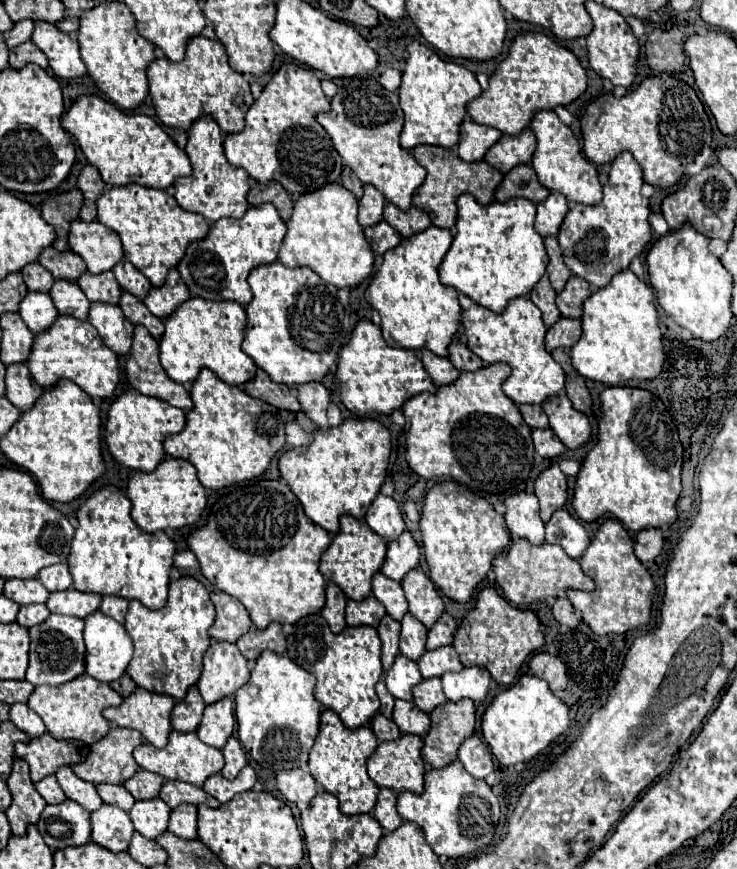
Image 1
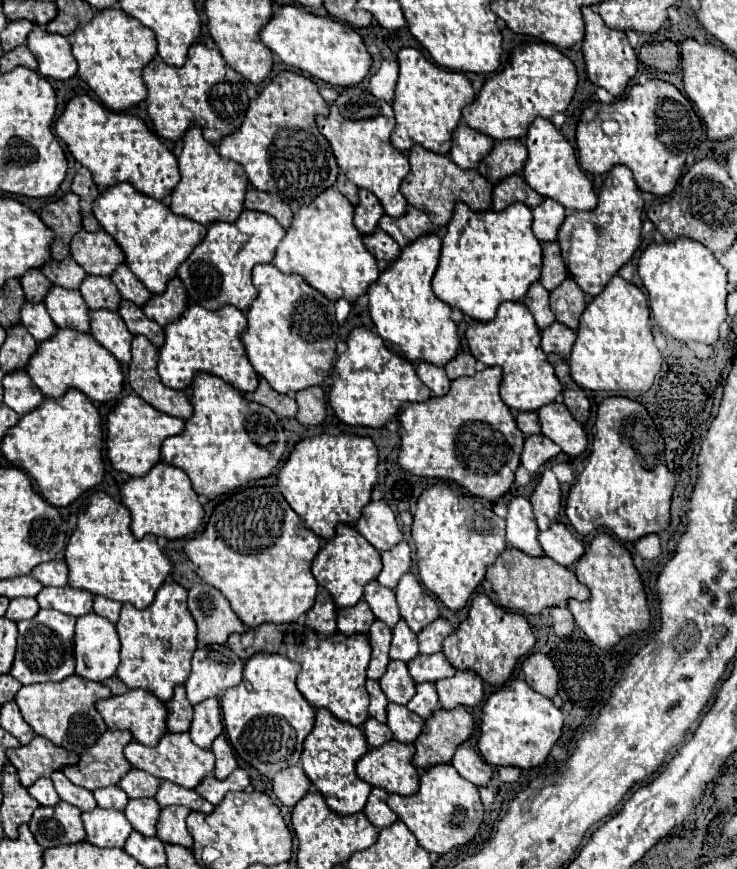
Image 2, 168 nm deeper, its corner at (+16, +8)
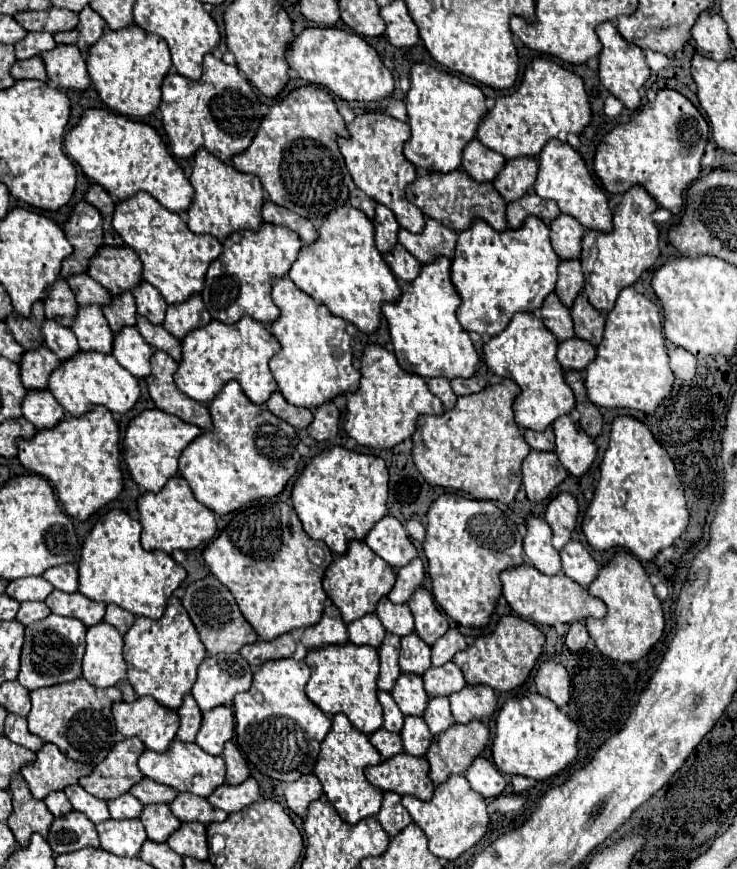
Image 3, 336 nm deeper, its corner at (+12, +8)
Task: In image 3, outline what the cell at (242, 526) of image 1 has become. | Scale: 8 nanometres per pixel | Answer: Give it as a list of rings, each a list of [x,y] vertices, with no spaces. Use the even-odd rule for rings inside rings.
[[[272,501],[234,513],[228,527],[204,549],[202,555],[212,575],[216,575],[220,583],[234,593],[244,619],[254,627],[260,639],[272,641],[284,633],[306,629],[308,625],[316,625],[316,621],[320,621],[324,601],[328,599],[322,589],[322,579],[326,567],[334,561],[334,555],[322,541],[314,541],[306,535],[298,515],[288,503]]]

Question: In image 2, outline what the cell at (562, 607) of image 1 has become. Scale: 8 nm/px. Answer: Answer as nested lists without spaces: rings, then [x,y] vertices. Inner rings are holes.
[[[556,607],[556,609],[548,609],[550,617],[552,617],[552,629],[558,637],[570,637],[572,631],[576,629],[574,625],[574,617],[566,607]]]

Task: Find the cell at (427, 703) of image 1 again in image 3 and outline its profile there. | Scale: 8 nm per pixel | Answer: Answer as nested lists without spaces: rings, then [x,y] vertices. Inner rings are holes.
[[[432,697],[428,703],[428,709],[424,713],[424,721],[428,723],[428,727],[434,735],[440,735],[448,727],[452,727],[454,721],[452,721],[452,711],[450,711],[448,699],[446,697]]]

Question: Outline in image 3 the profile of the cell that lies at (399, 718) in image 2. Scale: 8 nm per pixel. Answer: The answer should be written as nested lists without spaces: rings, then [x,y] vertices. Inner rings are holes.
[[[406,717],[400,735],[404,741],[404,751],[414,757],[424,757],[434,739],[422,717]]]

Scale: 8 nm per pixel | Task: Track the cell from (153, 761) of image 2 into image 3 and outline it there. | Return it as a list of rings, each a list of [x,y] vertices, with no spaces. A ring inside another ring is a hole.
[[[174,741],[170,745],[170,749],[166,753],[156,753],[156,751],[144,751],[138,759],[138,767],[140,771],[162,783],[162,785],[170,785],[176,791],[188,791],[194,793],[198,797],[208,797],[218,785],[226,783],[226,765],[222,757],[214,757],[208,755],[204,749],[200,749],[196,743],[182,743],[182,741]]]

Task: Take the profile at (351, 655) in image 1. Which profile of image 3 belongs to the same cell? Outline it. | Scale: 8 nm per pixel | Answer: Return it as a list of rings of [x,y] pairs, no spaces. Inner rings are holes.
[[[346,643],[346,645],[326,645],[322,649],[314,649],[314,651],[308,651],[304,663],[310,667],[312,675],[310,675],[310,681],[306,685],[306,695],[310,697],[310,701],[314,705],[318,705],[326,715],[336,715],[336,713],[344,713],[350,723],[364,735],[372,735],[376,729],[382,727],[382,707],[378,703],[378,687],[376,687],[376,679],[378,679],[378,673],[380,673],[380,661],[378,661],[378,651],[374,647],[368,647],[368,645],[362,645],[362,647],[356,647],[352,643]]]

